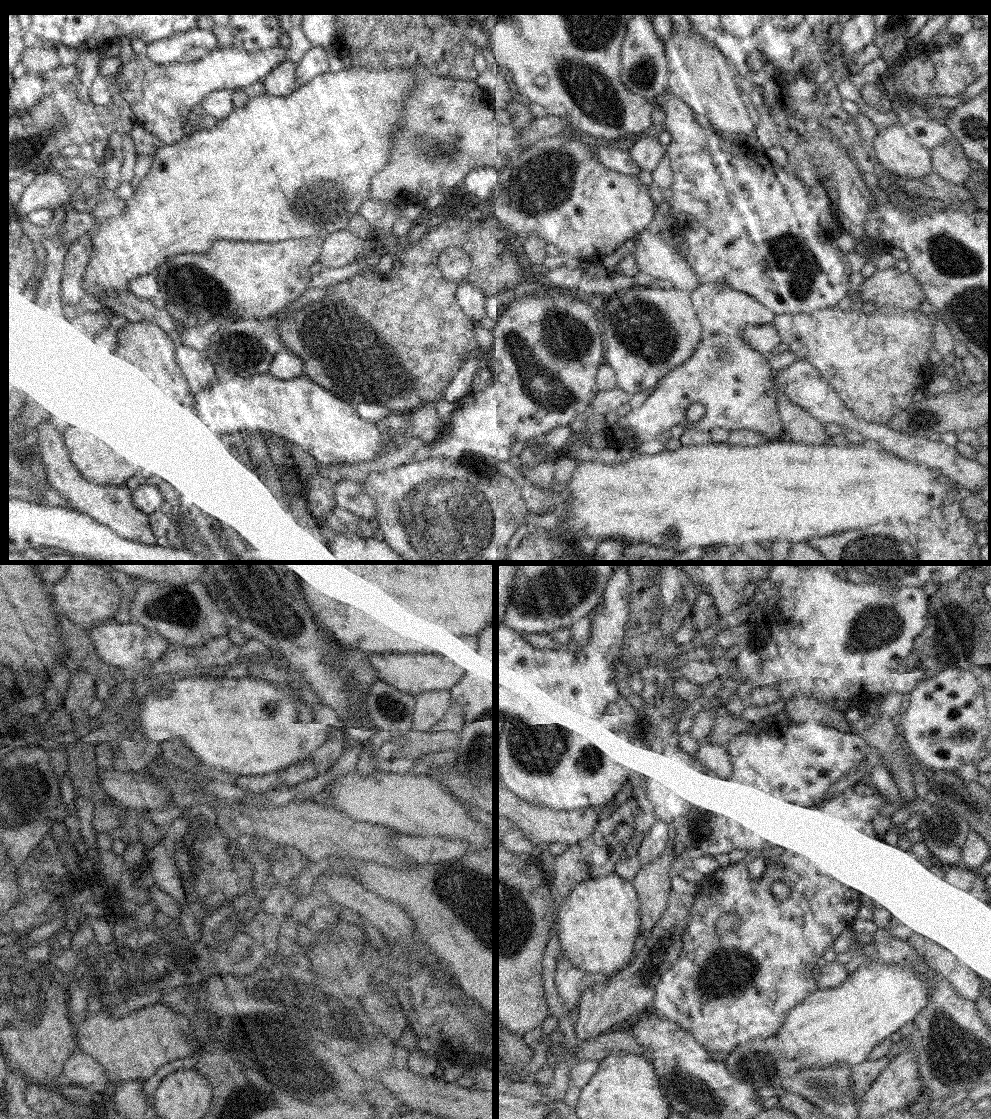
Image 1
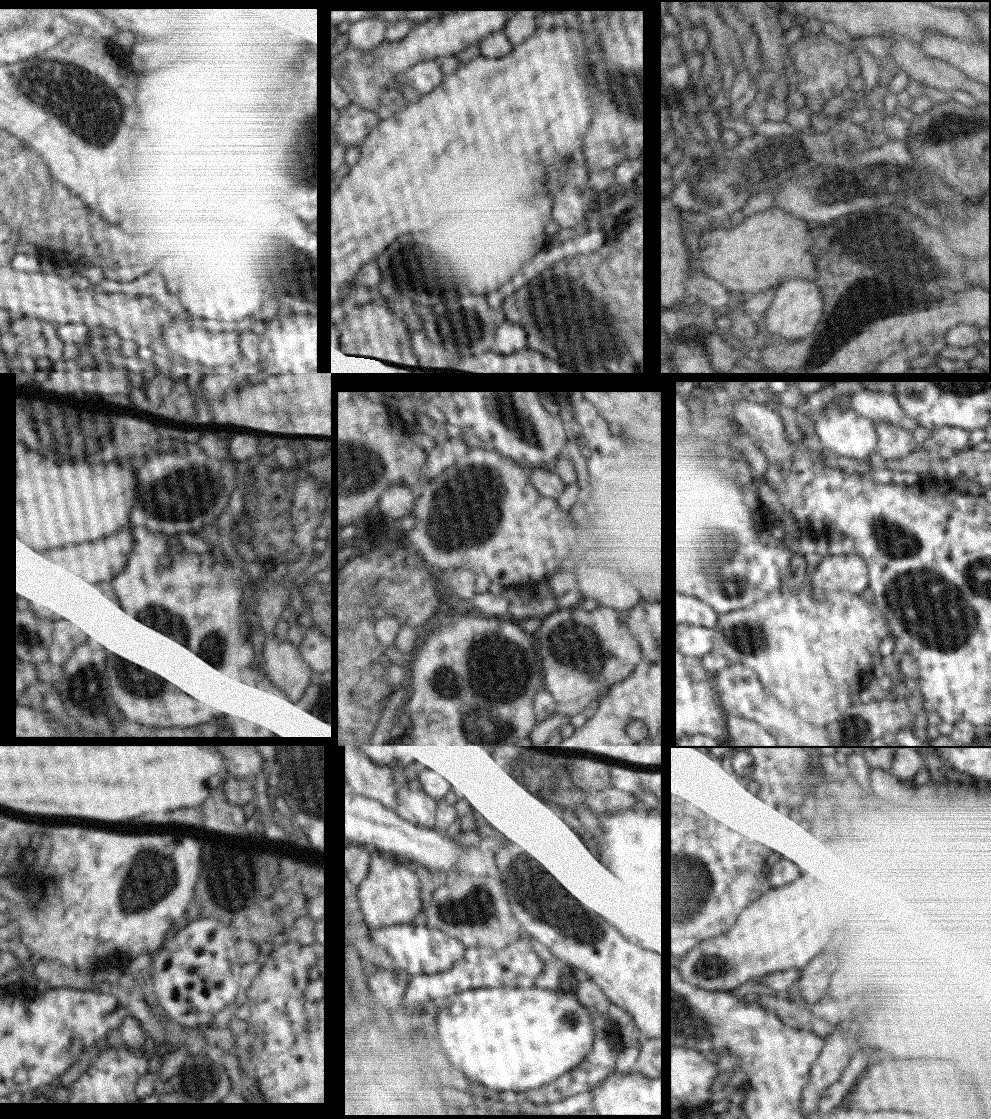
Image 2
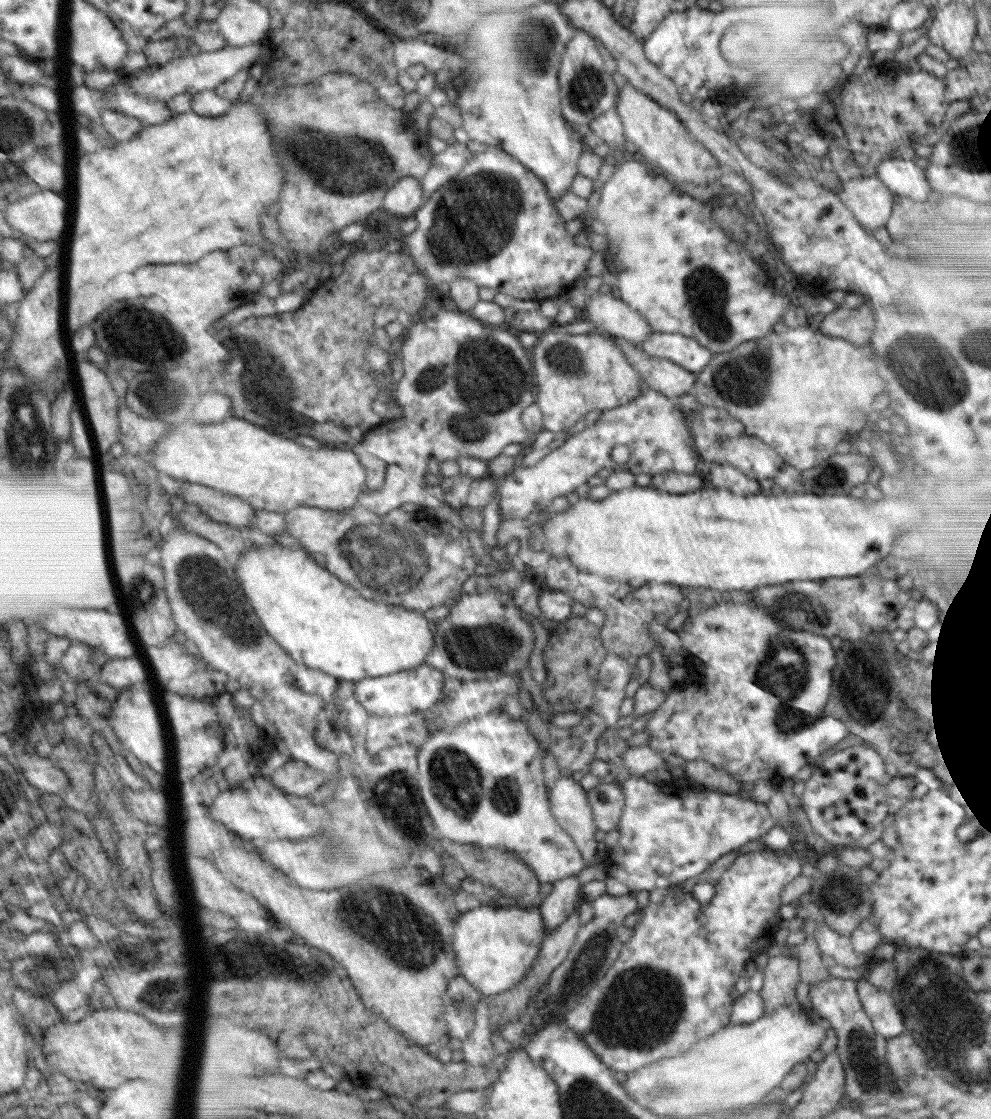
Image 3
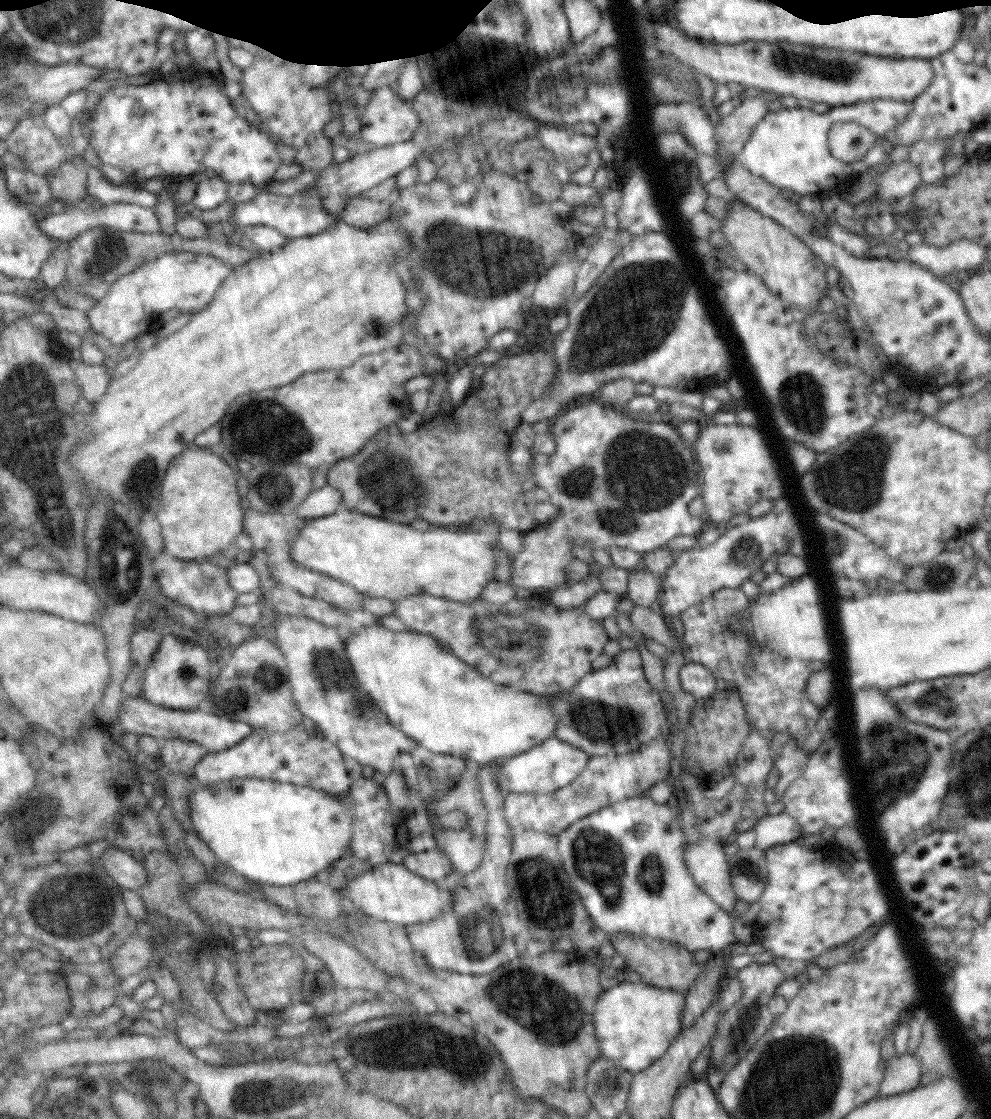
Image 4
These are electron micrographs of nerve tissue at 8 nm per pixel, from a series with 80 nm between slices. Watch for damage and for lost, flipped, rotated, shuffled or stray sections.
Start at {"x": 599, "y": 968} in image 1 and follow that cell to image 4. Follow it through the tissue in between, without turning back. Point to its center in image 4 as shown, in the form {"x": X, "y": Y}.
{"x": 635, "y": 1023}

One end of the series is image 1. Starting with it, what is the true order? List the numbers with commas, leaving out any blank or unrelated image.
1, 2, 3, 4

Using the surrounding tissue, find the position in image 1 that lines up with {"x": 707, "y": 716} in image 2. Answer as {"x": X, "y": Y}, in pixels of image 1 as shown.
{"x": 760, "y": 409}

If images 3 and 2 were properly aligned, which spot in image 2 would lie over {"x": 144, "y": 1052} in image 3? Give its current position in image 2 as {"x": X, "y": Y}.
{"x": 797, "y": 255}

